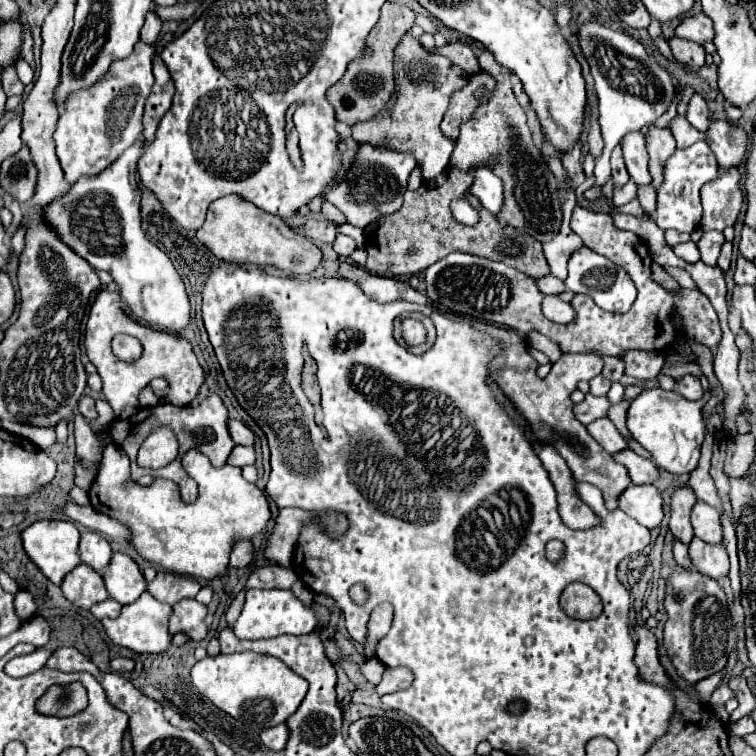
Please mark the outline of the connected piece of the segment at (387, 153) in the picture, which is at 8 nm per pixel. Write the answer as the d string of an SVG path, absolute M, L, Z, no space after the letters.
M362 145L356 155L356 163L348 169L344 181L332 187L324 197L336 205L354 227L368 227L384 215L392 215L402 207L402 197L406 193L408 175L416 167L416 161L408 153L392 153L390 149L372 149L372 145Z

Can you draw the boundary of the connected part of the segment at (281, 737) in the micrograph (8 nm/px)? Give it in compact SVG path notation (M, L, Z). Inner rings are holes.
M284 723L284 725L276 725L276 727L272 727L272 729L264 729L260 737L262 737L262 743L264 743L268 749L272 749L272 751L282 751L282 749L286 747L288 735L290 735L290 731L288 731L288 727L286 727L286 723Z

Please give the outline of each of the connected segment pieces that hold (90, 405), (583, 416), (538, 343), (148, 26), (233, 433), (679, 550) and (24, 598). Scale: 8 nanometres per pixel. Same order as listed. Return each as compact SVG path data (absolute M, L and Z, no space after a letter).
M84 395L80 399L80 413L86 417L86 419L94 419L96 417L96 409L94 409L94 399L90 395Z
M586 395L586 399L578 405L574 405L574 415L584 423L592 423L600 417L606 417L608 415L608 409L610 409L610 401L608 397L596 397L596 395Z
M532 331L527 335L527 341L531 347L533 346L533 348L548 356L552 364L563 355L557 343L536 331Z
M150 9L150 11L146 13L146 23L144 23L144 27L142 27L140 39L154 43L154 41L156 41L156 37L158 37L158 33L160 33L160 27L162 27L160 17Z
M228 419L228 433L236 445L254 445L254 433L236 419Z
M674 541L674 559L682 569L692 569L692 561L688 557L688 547L680 545L680 541Z
M19 591L15 594L14 606L17 615L24 620L33 617L36 612L33 596L25 591Z

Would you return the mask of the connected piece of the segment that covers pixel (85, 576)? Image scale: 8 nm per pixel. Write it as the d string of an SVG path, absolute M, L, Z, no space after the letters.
M80 563L76 569L72 569L64 577L60 587L62 587L66 599L82 609L90 609L92 605L108 599L108 591L104 587L102 577L84 563Z

